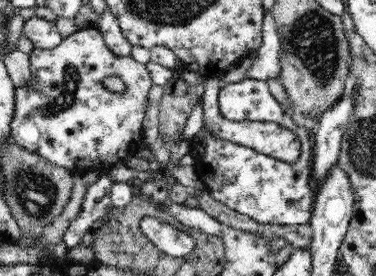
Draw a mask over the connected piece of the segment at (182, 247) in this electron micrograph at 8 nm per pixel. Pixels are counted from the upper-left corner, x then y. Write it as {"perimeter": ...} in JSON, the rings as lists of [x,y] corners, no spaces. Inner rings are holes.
{"perimeter":[[[155,218],[142,219],[140,229],[160,251],[172,257],[185,257],[195,248],[191,234],[168,229]]]}

